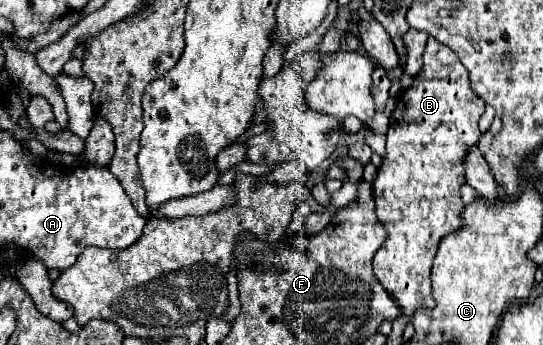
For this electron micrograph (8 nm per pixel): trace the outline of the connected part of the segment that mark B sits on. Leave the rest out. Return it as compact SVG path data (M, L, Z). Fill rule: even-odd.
M429 37L423 53L423 69L415 77L415 83L409 89L401 91L397 97L397 107L391 113L391 119L395 121L389 123L387 131L387 153L383 155L383 165L379 167L377 179L373 181L377 219L387 229L387 239L373 257L373 273L401 305L401 325L413 317L415 309L431 309L435 305L431 287L431 263L435 259L441 237L455 231L457 225L461 227L459 213L463 201L459 197L459 187L461 183L465 183L463 157L481 135L477 121L483 111L485 101L469 89L469 77L463 63L449 47Z

